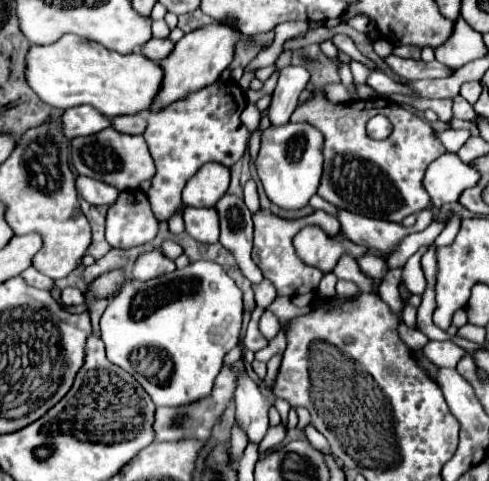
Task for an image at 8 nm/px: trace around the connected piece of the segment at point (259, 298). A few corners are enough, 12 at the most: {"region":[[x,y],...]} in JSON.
{"region":[[262,280],[252,286],[256,304],[266,308],[276,298],[274,286]]}

